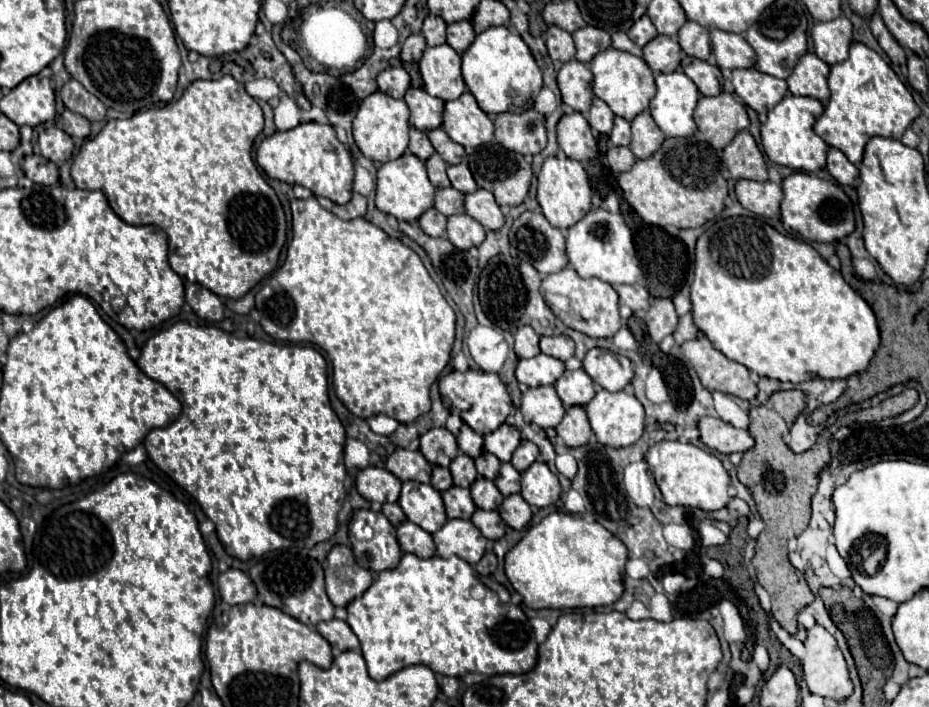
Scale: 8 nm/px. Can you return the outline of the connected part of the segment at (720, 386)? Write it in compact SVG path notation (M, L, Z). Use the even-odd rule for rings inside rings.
M696 338L682 344L684 356L694 366L700 382L710 392L720 390L744 400L754 400L758 394L756 384L750 380L746 366L728 360L720 350L716 350L708 338Z

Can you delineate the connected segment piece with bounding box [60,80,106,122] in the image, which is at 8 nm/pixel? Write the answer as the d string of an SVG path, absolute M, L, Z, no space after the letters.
M68 80L60 92L64 106L70 112L76 112L84 118L88 118L90 122L98 122L104 120L106 116L106 106L100 104L100 100L96 100L96 96L92 96L80 82L76 80Z

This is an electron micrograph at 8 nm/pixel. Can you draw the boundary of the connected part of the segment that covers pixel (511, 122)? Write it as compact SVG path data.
M526 110L522 114L496 114L494 118L494 138L508 150L520 154L538 154L546 146L544 118L536 110Z

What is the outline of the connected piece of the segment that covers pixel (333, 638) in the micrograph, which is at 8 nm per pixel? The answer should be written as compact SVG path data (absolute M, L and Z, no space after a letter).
M332 618L328 622L320 622L316 626L316 630L330 642L334 652L346 652L346 650L358 650L360 648L360 642L358 642L356 634L342 620Z

